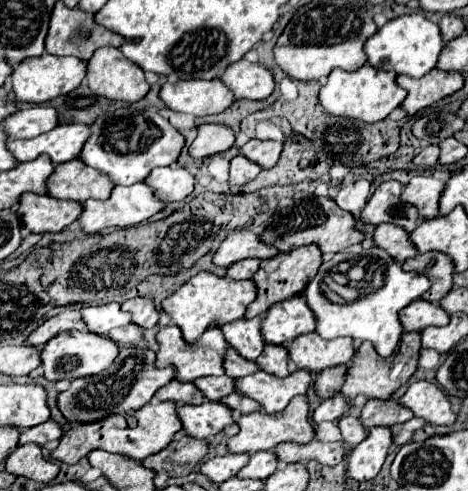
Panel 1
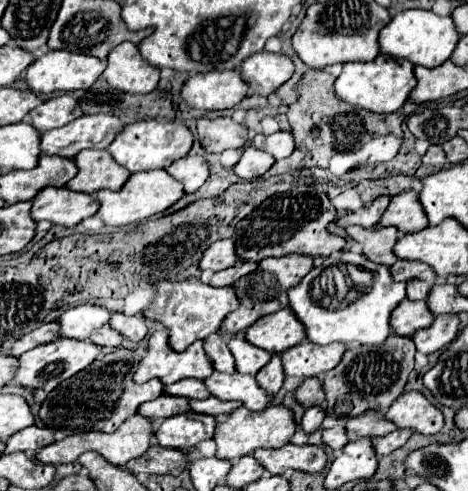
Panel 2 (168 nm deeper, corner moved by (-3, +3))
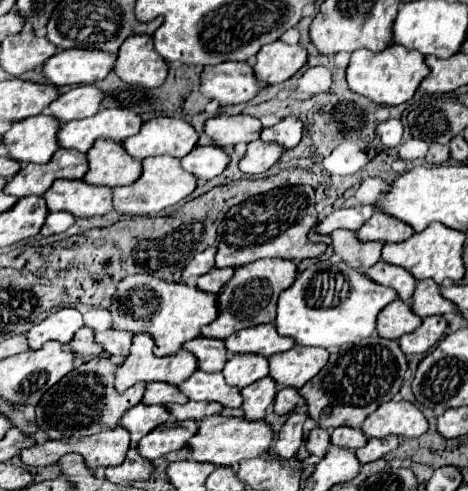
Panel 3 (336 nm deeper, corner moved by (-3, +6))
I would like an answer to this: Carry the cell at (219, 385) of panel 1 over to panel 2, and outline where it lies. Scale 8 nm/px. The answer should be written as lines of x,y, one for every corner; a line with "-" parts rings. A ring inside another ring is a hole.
186,378
186,380
178,380
174,384
164,386
164,392
168,396
182,396
182,398
198,398
204,400
208,398
208,390
204,386
202,380
194,380
194,378

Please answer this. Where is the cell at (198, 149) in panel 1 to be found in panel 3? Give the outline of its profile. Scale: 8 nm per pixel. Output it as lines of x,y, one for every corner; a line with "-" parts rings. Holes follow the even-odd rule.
218,115
210,117
204,123
204,133
218,147
232,147
236,143
250,143
260,137
262,125
256,117
250,115

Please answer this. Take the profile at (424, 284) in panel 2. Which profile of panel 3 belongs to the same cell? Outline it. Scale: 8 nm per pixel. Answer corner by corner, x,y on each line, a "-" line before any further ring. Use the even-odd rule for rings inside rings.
378,261
370,269
366,269
366,273
370,273
370,277
374,281
378,281
380,285
392,287
404,303
410,303
410,297
416,289
418,281
414,279
414,275
408,269
398,267
398,265
390,265
386,261

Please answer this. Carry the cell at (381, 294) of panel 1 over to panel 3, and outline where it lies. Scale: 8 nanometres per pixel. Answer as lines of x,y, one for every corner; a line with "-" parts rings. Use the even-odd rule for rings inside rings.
340,257
310,265
298,279
280,293
276,327
278,333
294,337
298,345
340,347
370,337
376,331
378,313
396,299
394,289
378,285
364,271
350,267

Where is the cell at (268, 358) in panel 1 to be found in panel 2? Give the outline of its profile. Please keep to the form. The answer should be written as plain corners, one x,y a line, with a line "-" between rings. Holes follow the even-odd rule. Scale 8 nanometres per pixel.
274,354
272,360
256,374
256,382
262,390
266,390
266,394
276,396
278,390
282,388
284,382
284,372
282,372
282,362
280,358

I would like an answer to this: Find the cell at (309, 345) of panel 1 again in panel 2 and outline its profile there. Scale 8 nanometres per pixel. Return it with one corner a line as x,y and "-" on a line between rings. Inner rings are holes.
306,340
296,348
288,348
286,352
282,352
284,374
298,378
320,376
338,364
344,350
346,348
340,342
334,342
330,346
318,346

